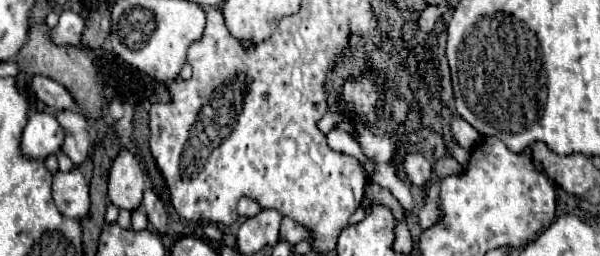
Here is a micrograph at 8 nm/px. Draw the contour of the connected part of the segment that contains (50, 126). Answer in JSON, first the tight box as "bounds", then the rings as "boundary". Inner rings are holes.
{"bounds":[21,112,63,160],"boundary":[[[49,112],[31,114],[27,126],[23,128],[21,152],[29,160],[45,160],[51,154],[57,154],[63,146],[63,128]]]}

